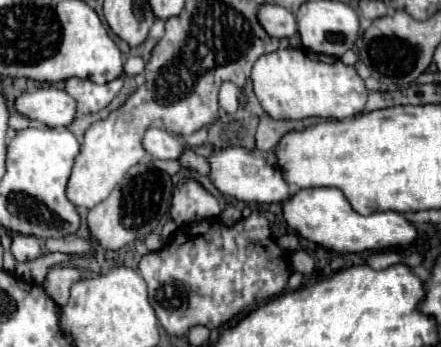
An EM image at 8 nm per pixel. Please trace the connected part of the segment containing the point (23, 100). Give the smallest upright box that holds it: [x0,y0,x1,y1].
[16,87,76,127]

